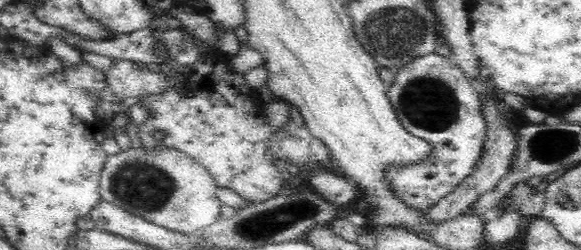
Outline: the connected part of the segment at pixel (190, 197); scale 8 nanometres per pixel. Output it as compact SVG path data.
M166 146L138 148L107 155L101 170L99 191L101 198L136 214L158 226L192 233L221 218L217 184L206 167L188 154Z

